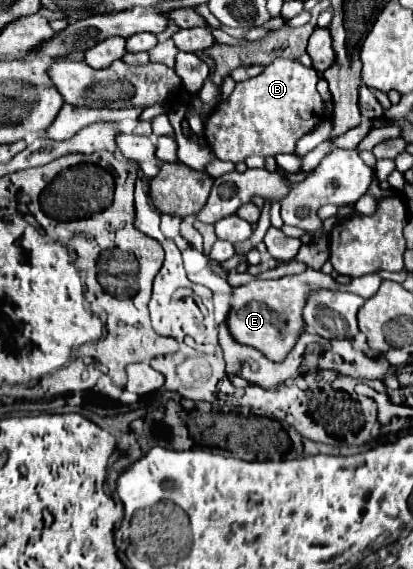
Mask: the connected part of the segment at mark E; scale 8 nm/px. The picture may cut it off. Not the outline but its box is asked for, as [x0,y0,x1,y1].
[229,269,381,361]

